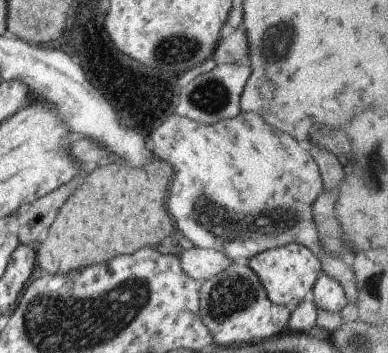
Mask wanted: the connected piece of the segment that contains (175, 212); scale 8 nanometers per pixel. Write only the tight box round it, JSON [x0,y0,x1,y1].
[146,112,358,303]

